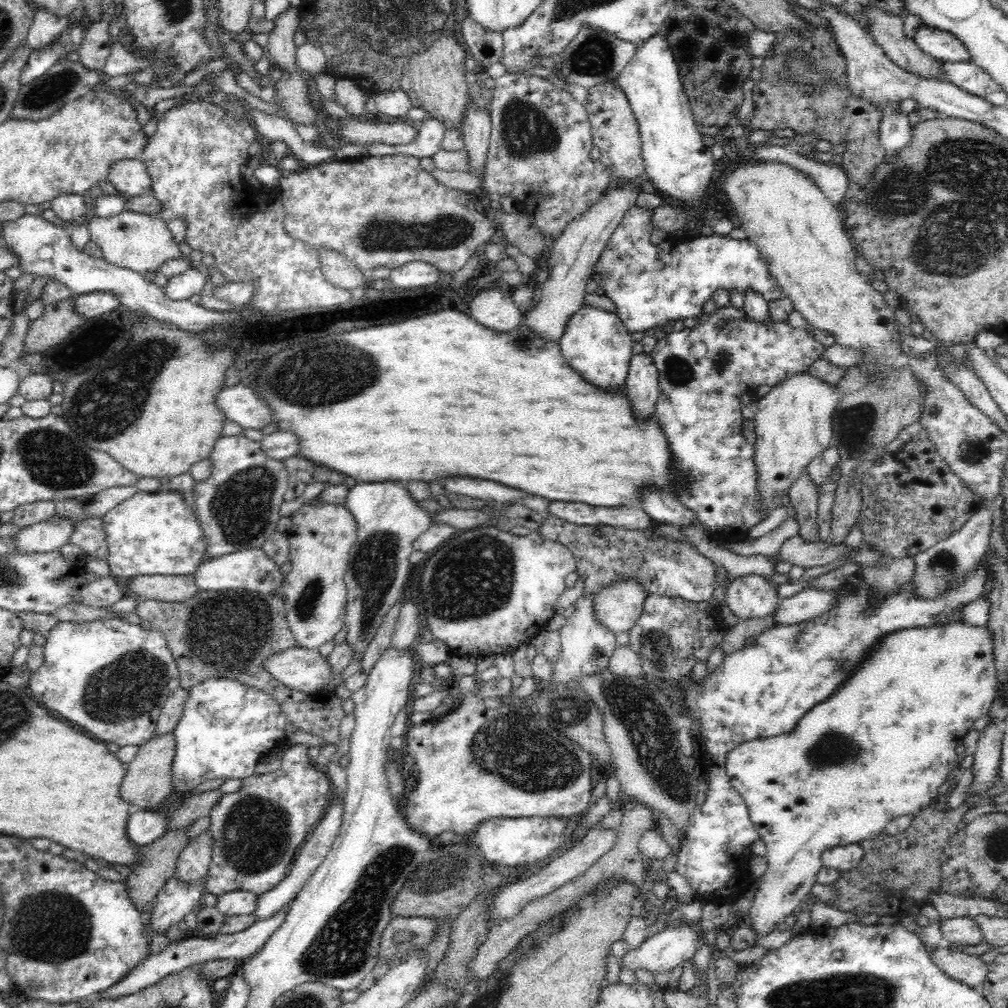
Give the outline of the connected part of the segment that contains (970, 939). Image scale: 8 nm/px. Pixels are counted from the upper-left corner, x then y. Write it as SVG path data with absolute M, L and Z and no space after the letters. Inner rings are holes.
M959 917L944 920L941 930L946 945L977 946L983 939L980 926L972 918Z

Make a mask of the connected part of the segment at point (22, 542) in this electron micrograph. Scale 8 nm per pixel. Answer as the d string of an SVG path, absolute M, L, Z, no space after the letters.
M55 515L48 521L32 524L12 536L14 547L26 553L47 553L59 550L75 532L72 518Z

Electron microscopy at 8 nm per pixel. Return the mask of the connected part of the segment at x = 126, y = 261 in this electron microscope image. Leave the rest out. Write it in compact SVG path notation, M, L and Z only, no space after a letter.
M124 209L118 216L110 218L92 216L88 220L87 229L90 240L102 249L102 260L137 273L157 272L166 260L174 258L182 258L185 263L190 260L190 255L182 254L167 222L160 219L158 214L146 215Z

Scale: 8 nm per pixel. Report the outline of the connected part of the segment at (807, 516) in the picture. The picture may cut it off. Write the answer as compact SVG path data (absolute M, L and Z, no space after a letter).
M804 470L796 479L796 482L788 488L788 495L791 500L791 506L796 511L796 519L799 523L800 537L808 542L819 543L820 533L817 526L817 506L818 506L818 489Z

